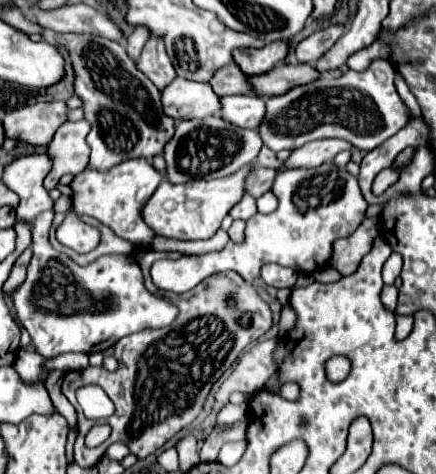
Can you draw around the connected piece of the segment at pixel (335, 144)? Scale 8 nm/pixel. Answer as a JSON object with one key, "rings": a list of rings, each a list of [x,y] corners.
{"rings":[[[339,139],[311,141],[311,143],[303,145],[301,149],[293,149],[289,159],[283,161],[283,165],[277,169],[277,173],[291,169],[291,167],[317,167],[325,161],[331,161],[343,149],[351,149],[351,145],[347,141],[339,141]]]}

